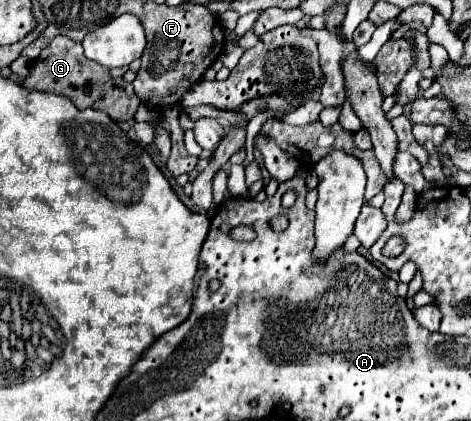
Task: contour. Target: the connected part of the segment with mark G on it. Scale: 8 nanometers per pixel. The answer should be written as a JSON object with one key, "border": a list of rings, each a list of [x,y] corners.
{"border":[[[57,35],[41,51],[41,55],[31,65],[29,75],[21,81],[21,87],[25,87],[27,91],[45,91],[45,93],[63,95],[79,109],[91,107],[91,109],[105,111],[115,123],[131,121],[137,113],[137,107],[141,105],[131,83],[123,79],[113,79],[103,65],[95,61],[87,61],[81,43],[73,41],[67,35]]]}

